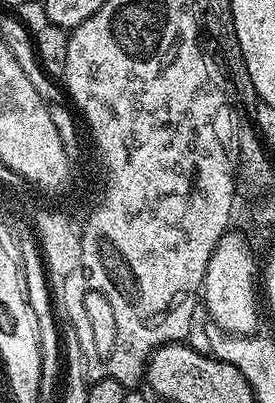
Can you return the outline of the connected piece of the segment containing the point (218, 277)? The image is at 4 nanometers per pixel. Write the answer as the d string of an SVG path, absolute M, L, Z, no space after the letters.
M226 233L215 245L211 253L211 261L207 261L207 273L203 284L203 307L209 310L209 315L216 326L222 327L233 337L244 337L254 334L257 327L257 295L259 299L259 265L253 260L253 251L249 248L249 243L241 235Z

